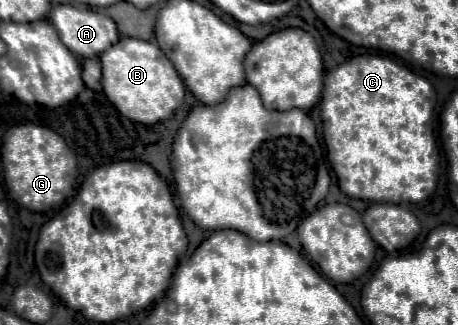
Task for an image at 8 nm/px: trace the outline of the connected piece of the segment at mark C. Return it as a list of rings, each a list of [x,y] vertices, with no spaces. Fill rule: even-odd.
[[[357,55],[327,72],[321,97],[321,119],[327,159],[337,175],[339,189],[353,199],[377,203],[419,203],[427,199],[435,191],[439,163],[431,129],[433,107],[435,93],[431,83],[388,56]]]

